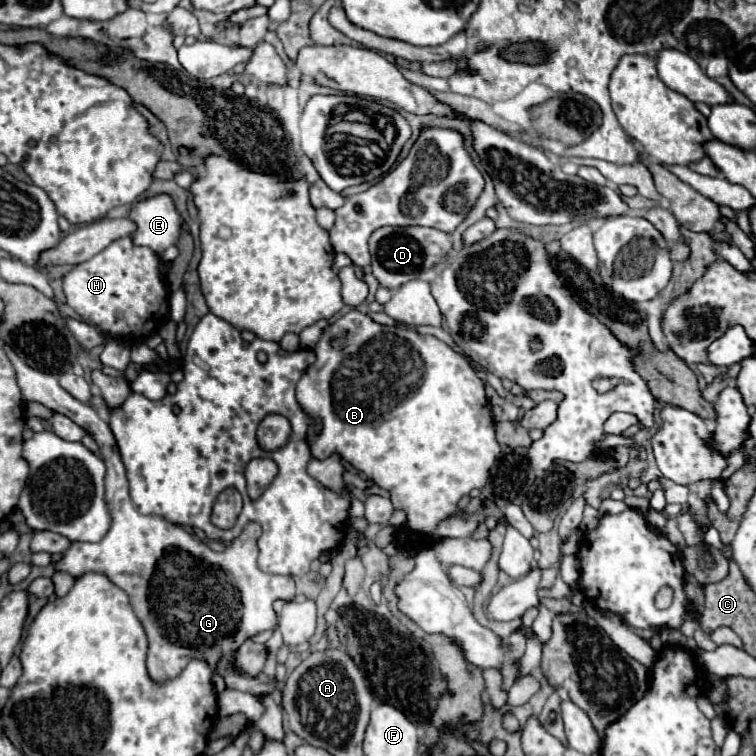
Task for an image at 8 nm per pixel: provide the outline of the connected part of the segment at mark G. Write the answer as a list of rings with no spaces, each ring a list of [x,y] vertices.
[[[5,347],[5,351],[15,367],[23,399],[43,403],[85,429],[85,433],[95,439],[107,467],[105,501],[111,515],[107,535],[93,545],[71,543],[61,561],[55,563],[55,569],[65,571],[75,579],[85,573],[101,573],[129,595],[131,607],[143,623],[149,639],[147,669],[155,682],[175,678],[191,659],[207,661],[215,669],[217,663],[227,657],[237,673],[233,665],[237,649],[251,637],[275,629],[277,613],[273,611],[273,603],[277,599],[293,601],[297,595],[293,577],[263,573],[257,567],[259,525],[247,523],[243,533],[225,545],[223,551],[213,551],[181,525],[163,521],[163,517],[141,515],[131,501],[127,473],[109,423],[103,421],[89,403],[71,397],[59,385],[55,375],[31,369],[13,353],[13,349]]]

